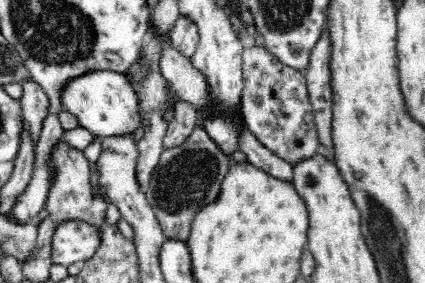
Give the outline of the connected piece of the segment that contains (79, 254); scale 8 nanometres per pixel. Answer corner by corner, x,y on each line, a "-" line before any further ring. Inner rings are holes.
78,220
64,221
56,227
52,237
52,247
50,251
52,264
62,266
70,266
78,261
86,262
91,259
98,251
100,243
102,243
102,227
96,226
90,222
82,222

